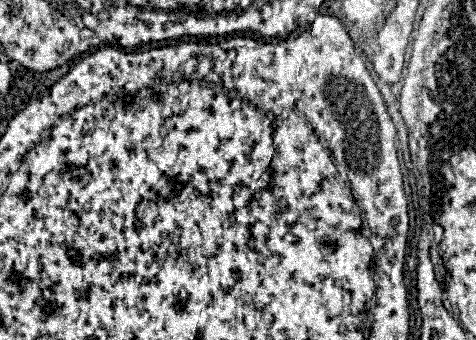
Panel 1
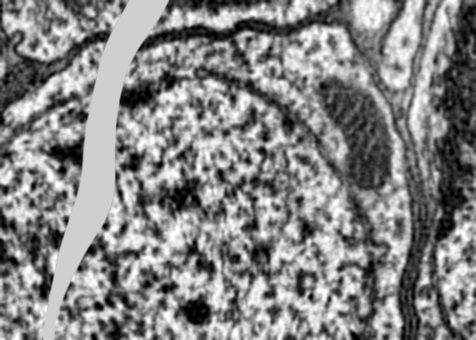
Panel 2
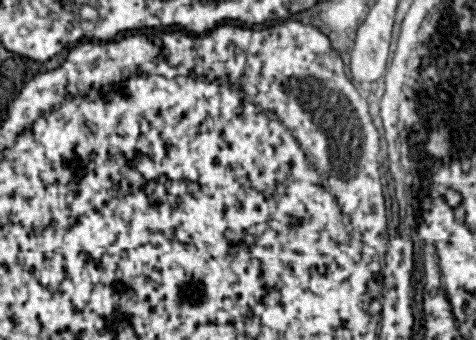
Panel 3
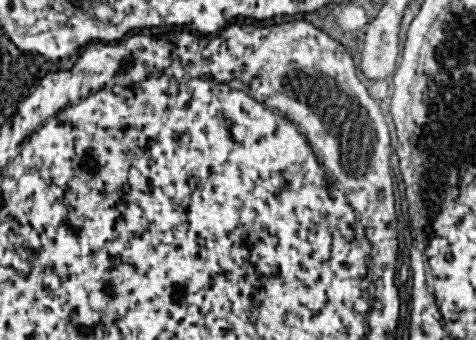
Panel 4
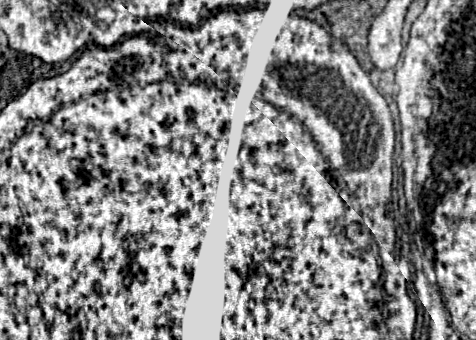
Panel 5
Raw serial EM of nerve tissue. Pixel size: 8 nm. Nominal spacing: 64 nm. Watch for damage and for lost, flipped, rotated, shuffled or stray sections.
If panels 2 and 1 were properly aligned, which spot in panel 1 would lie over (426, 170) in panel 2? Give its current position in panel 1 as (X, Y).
(414, 149)

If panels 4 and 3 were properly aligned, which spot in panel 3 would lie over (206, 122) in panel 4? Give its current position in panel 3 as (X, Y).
(194, 122)

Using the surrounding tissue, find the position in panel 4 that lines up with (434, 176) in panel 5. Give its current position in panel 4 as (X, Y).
(433, 181)

